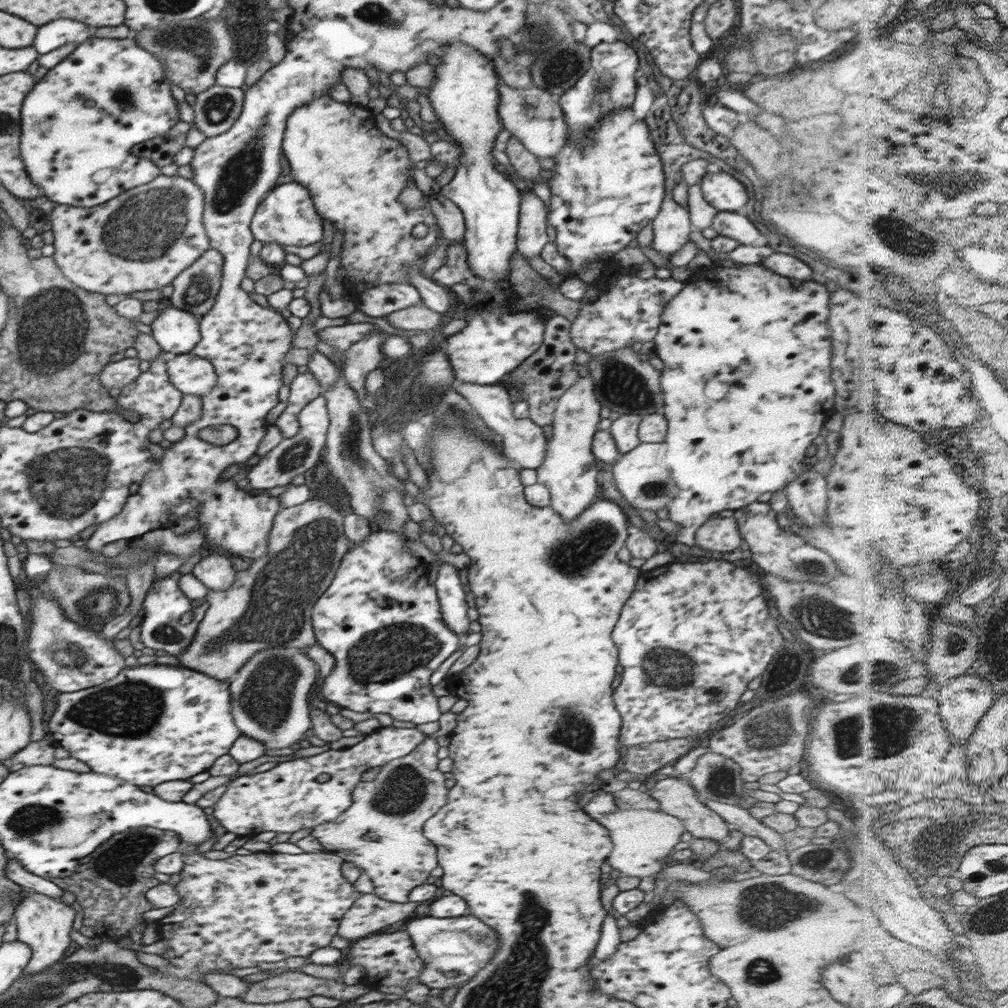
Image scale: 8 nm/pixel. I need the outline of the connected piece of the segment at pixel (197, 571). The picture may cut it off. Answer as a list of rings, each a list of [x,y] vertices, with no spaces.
[[[210,550],[210,554],[202,561],[194,565],[192,574],[213,591],[223,591],[230,588],[235,574],[238,572],[233,567],[233,560],[238,557],[236,554],[215,552]]]

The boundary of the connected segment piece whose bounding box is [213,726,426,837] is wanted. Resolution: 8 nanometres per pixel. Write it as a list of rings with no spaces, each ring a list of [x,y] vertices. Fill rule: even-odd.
[[[380,727],[378,730],[366,735],[365,739],[358,742],[357,744],[354,744],[353,746],[338,750],[329,749],[328,751],[316,754],[314,756],[301,757],[290,761],[278,762],[274,768],[265,772],[255,773],[251,775],[239,775],[227,784],[227,791],[218,799],[218,802],[216,802],[216,804],[214,804],[213,806],[213,815],[219,821],[220,826],[223,826],[227,830],[228,835],[232,833],[236,834],[236,836],[247,835],[253,837],[254,835],[260,834],[260,832],[288,832],[288,834],[294,834],[294,832],[298,832],[298,830],[304,830],[304,828],[316,828],[317,826],[325,824],[326,822],[332,822],[333,820],[336,820],[347,810],[349,806],[351,806],[352,791],[360,782],[360,778],[362,778],[363,772],[366,772],[366,770],[370,770],[370,768],[378,768],[378,766],[383,767],[385,764],[388,764],[388,762],[392,762],[395,758],[402,758],[403,756],[410,754],[412,750],[416,748],[416,745],[419,745],[425,738],[426,734],[420,732],[416,727]]]

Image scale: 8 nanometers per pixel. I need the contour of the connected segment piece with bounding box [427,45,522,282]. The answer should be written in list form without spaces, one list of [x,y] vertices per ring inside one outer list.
[[[448,46],[442,62],[434,67],[435,77],[428,90],[437,122],[441,122],[450,140],[461,148],[461,157],[454,165],[454,177],[441,187],[441,194],[452,200],[463,212],[466,232],[463,238],[468,251],[469,269],[477,277],[489,281],[508,279],[510,259],[517,250],[517,230],[521,194],[508,180],[492,156],[496,136],[502,130],[498,107],[500,78],[493,62],[470,46]]]

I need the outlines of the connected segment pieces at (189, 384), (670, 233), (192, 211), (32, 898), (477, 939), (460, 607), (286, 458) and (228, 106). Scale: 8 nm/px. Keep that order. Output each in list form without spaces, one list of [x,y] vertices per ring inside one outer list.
[[[190,352],[169,356],[166,361],[169,382],[180,393],[202,398],[216,387],[215,368],[209,360]]]
[[[666,196],[659,213],[650,223],[653,228],[651,247],[663,257],[670,258],[690,241],[688,235],[693,229],[689,210],[670,197]]]
[[[158,175],[152,182],[98,206],[57,205],[47,217],[54,236],[52,257],[66,278],[88,292],[126,296],[131,292],[160,289],[211,248],[203,225],[204,203],[204,193],[192,180],[180,175]]]
[[[30,890],[24,892],[22,897],[24,900],[18,904],[12,918],[18,927],[18,942],[24,942],[33,950],[31,959],[22,974],[22,977],[27,977],[32,973],[46,970],[64,957],[66,948],[72,944],[70,932],[73,930],[75,911],[59,898],[50,898]]]
[[[470,914],[454,918],[421,917],[405,924],[403,930],[410,936],[414,950],[425,964],[419,980],[430,989],[462,986],[487,965],[492,950],[498,948],[496,932]]]
[[[442,563],[434,586],[437,590],[445,623],[448,628],[451,628],[456,634],[464,638],[466,629],[471,625],[471,621],[466,615],[469,608],[465,597],[467,588],[460,583],[458,571],[450,563]]]
[[[318,396],[310,402],[300,412],[298,418],[300,432],[292,438],[283,438],[278,446],[270,450],[252,470],[247,473],[250,480],[249,485],[256,489],[276,488],[276,486],[287,486],[298,474],[304,474],[310,468],[319,463],[320,455],[324,453],[328,428],[330,425],[329,415],[327,414],[326,399]]]
[[[218,84],[196,95],[192,105],[196,128],[212,138],[226,132],[239,117],[243,107],[244,91]]]

